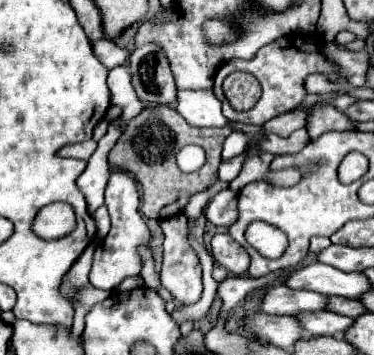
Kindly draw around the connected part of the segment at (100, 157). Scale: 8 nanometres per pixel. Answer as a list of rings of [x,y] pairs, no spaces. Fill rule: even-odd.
[[[110,126],[108,134],[98,142],[96,152],[90,156],[88,168],[78,178],[78,188],[88,202],[90,214],[104,204],[104,190],[106,190],[106,182],[108,182],[110,172],[112,172],[106,156],[110,152],[110,148],[116,144],[118,136],[120,136],[120,126]]]

